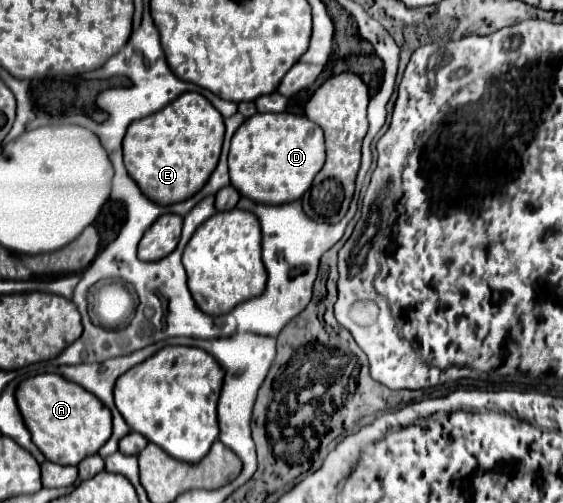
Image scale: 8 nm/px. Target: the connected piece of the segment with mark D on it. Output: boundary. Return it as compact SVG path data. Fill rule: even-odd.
M256 113L248 117L232 137L228 167L230 181L240 195L268 205L300 199L312 185L326 159L324 133L306 115Z

